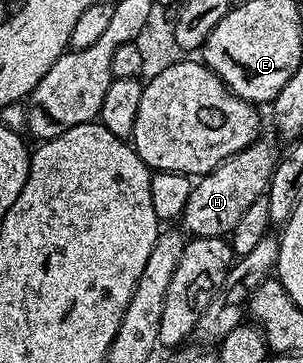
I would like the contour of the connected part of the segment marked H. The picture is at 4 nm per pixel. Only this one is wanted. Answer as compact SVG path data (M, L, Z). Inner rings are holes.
M259 134L243 151L228 157L219 167L201 176L191 186L188 205L180 216L181 230L187 236L217 239L229 236L236 229L240 217L244 217L248 205L265 196L266 189L270 186L270 174L280 158L279 140L271 135Z

